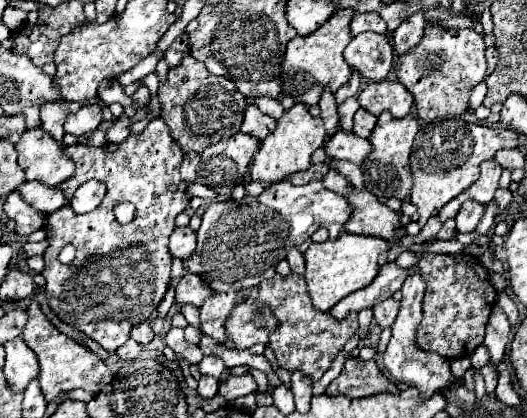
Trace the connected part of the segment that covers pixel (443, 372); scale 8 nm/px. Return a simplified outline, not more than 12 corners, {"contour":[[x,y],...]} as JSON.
{"contour":[[420,270],[402,284],[402,300],[384,364],[422,398],[444,390],[450,364],[422,350],[416,328],[426,290]]}

